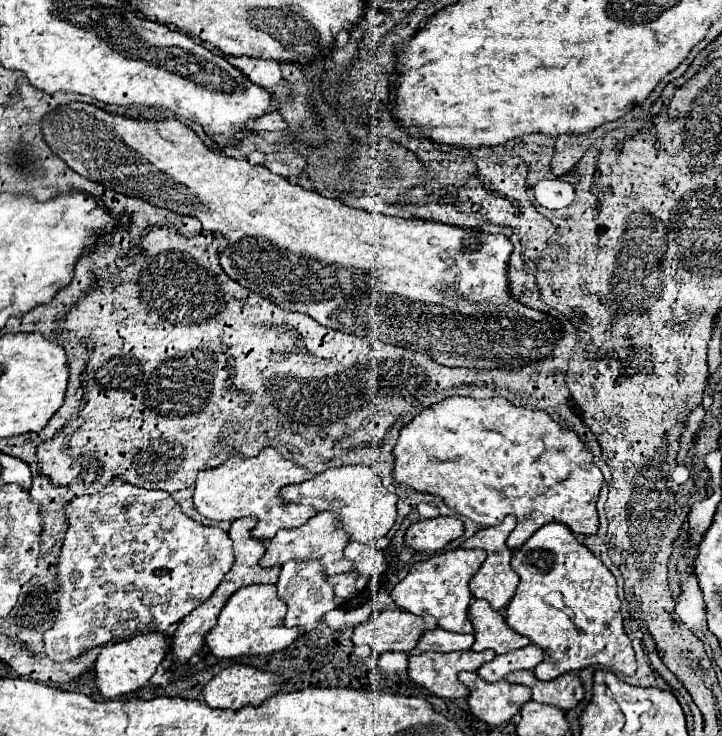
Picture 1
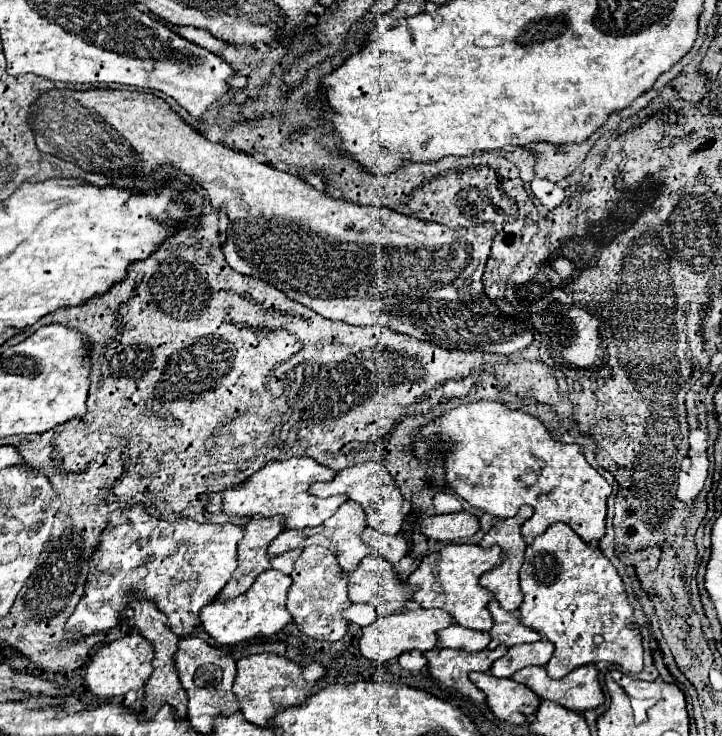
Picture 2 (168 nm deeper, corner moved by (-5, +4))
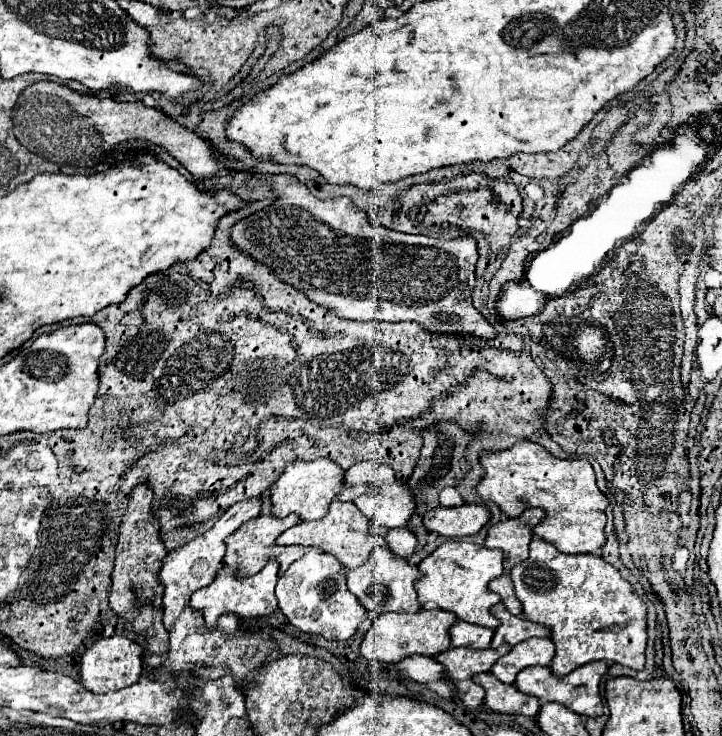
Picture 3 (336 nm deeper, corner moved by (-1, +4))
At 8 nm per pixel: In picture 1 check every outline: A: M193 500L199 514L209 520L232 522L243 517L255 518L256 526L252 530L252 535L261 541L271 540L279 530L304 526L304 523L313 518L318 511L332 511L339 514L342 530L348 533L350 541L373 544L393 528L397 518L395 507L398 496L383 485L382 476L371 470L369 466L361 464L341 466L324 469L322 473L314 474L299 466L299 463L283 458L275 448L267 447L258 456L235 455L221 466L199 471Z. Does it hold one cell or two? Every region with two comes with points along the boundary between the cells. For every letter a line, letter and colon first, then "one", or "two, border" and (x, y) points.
A: two, border (316, 474), (299, 483), (285, 485), (279, 494), (287, 502), (308, 504), (317, 511)

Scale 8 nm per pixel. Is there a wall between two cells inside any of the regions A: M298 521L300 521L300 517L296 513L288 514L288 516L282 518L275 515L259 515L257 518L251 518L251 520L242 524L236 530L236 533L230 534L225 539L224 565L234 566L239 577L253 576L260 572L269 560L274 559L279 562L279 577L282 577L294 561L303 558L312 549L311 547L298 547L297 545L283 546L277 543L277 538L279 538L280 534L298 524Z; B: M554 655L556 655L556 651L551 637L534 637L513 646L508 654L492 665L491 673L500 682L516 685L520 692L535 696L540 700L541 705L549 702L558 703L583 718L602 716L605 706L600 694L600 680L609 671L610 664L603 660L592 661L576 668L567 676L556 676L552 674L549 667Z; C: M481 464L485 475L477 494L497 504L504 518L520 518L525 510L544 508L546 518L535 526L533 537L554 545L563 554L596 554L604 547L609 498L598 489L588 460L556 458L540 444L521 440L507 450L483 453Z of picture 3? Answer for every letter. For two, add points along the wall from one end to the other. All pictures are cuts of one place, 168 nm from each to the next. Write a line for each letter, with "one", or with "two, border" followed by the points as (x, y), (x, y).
A: one
B: two, border (548, 666), (529, 665), (524, 667), (516, 675), (515, 684)
C: one

